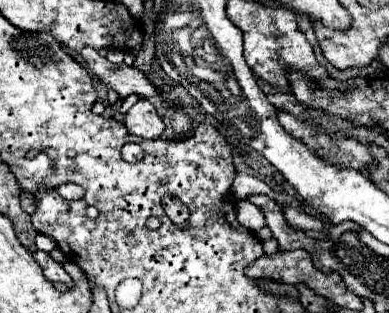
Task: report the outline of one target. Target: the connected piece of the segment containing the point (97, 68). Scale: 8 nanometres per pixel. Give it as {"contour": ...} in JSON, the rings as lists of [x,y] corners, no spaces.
{"contour":[[[82,48],[82,58],[92,74],[96,74],[106,88],[116,90],[122,100],[130,94],[140,94],[142,98],[160,98],[158,90],[140,70],[126,64],[112,64],[94,48]]]}

